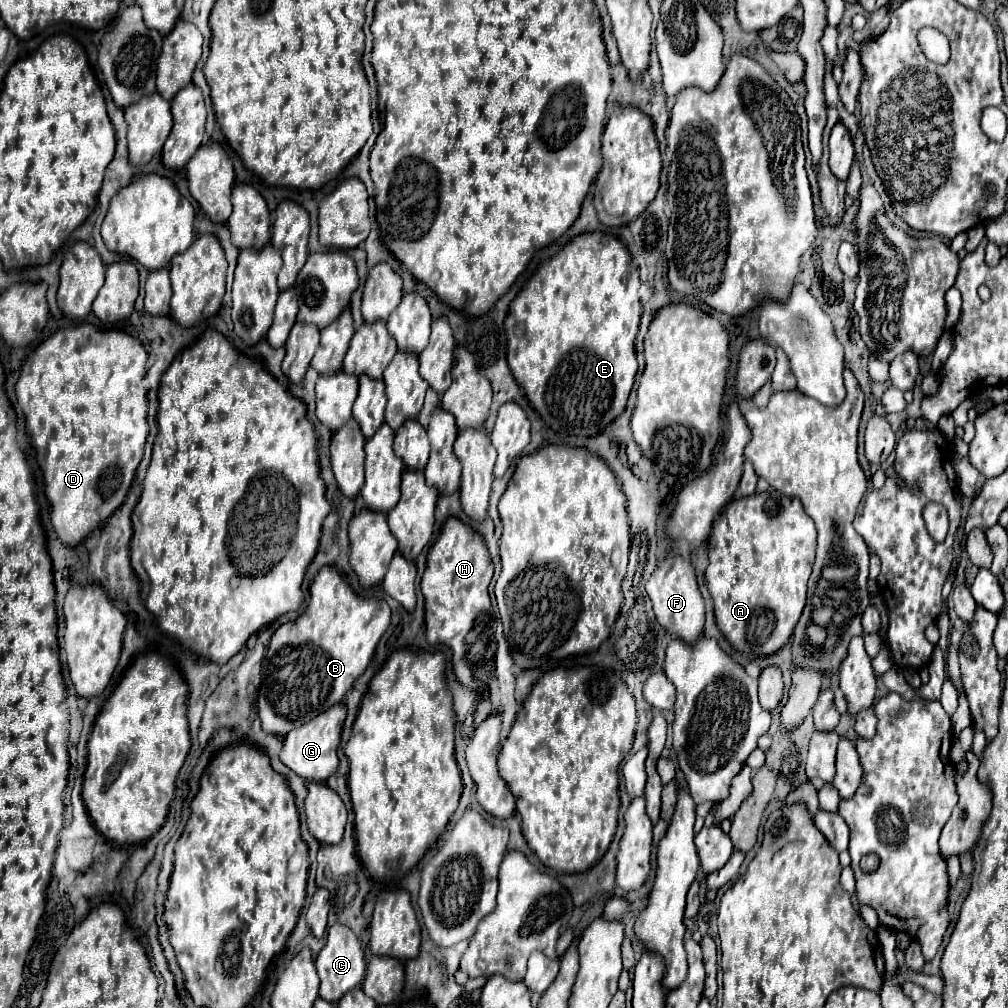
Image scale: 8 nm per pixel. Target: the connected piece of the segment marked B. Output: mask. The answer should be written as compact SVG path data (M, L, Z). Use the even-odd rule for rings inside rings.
M322 567L310 585L310 603L306 611L294 623L284 623L280 625L280 629L276 629L262 661L258 717L264 731L284 737L292 729L324 713L328 707L340 703L344 695L352 689L352 683L366 671L374 649L388 625L390 607L386 605L386 601L358 597L334 567Z

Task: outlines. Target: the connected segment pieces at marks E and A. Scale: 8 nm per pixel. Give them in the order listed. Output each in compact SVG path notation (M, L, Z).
M582 233L582 235L574 237L570 243L566 243L564 249L558 255L554 255L550 261L542 263L538 267L538 271L534 273L534 277L522 287L522 291L512 301L510 313L504 323L507 335L508 367L510 367L516 383L524 389L532 407L540 413L540 417L544 419L544 423L550 429L564 433L564 435L594 437L600 431L604 431L604 427L608 427L620 415L620 411L626 409L626 401L628 401L630 389L634 385L634 377L638 373L638 361L636 361L636 349L634 349L634 339L638 335L640 311L642 311L638 289L640 289L638 269L636 269L636 263L632 261L632 255L626 249L626 245L620 239L616 239L614 235L608 235L608 233Z
M766 491L766 493L760 493L760 495L752 495L752 497L736 497L732 501L736 501L736 505L734 503L728 505L728 509L716 521L714 531L708 539L710 541L710 545L708 545L710 563L706 567L706 585L708 585L708 591L712 593L712 599L714 599L714 613L716 613L718 629L732 643L732 647L750 655L750 657L766 657L766 655L776 653L778 649L782 649L790 641L792 631L794 631L794 627L796 627L796 623L802 615L802 609L804 609L804 603L806 603L806 585L808 585L812 565L814 565L814 557L816 557L816 527L814 527L814 521L810 519L810 515L804 511L800 499L786 497L778 491Z

